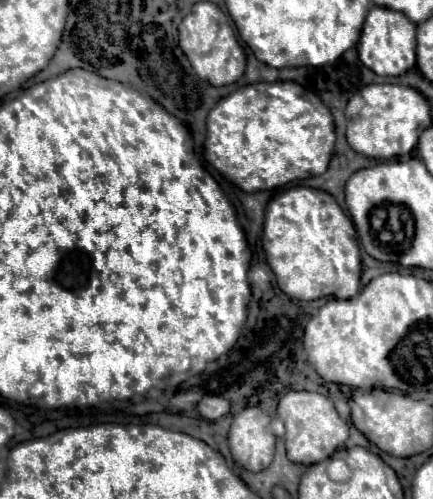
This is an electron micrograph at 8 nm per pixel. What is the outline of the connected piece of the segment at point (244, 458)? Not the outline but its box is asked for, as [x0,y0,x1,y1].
[228,407,276,471]

